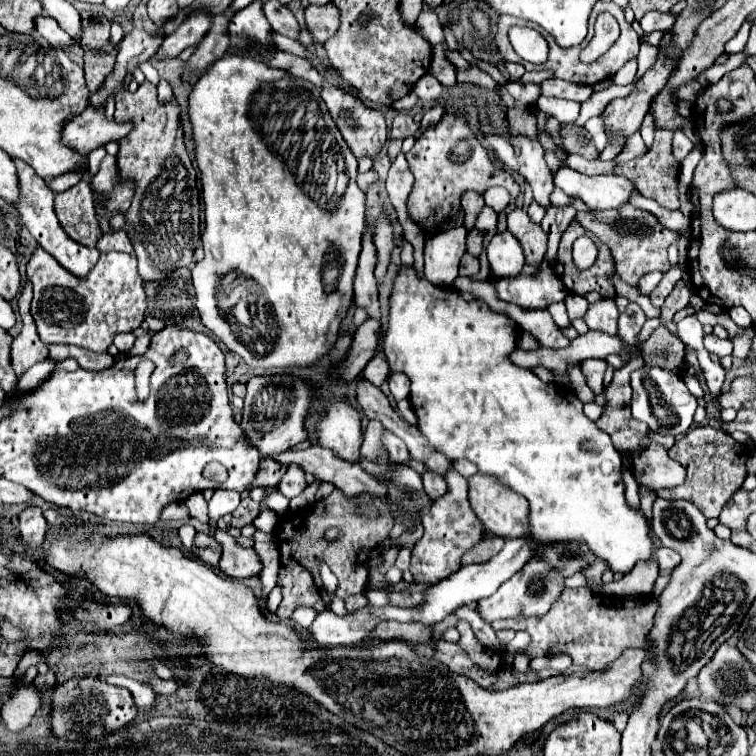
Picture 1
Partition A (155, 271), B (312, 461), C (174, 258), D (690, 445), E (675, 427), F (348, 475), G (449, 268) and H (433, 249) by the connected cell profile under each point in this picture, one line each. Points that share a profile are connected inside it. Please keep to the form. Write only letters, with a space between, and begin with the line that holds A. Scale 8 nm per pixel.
A C
B F
D
E
G H

